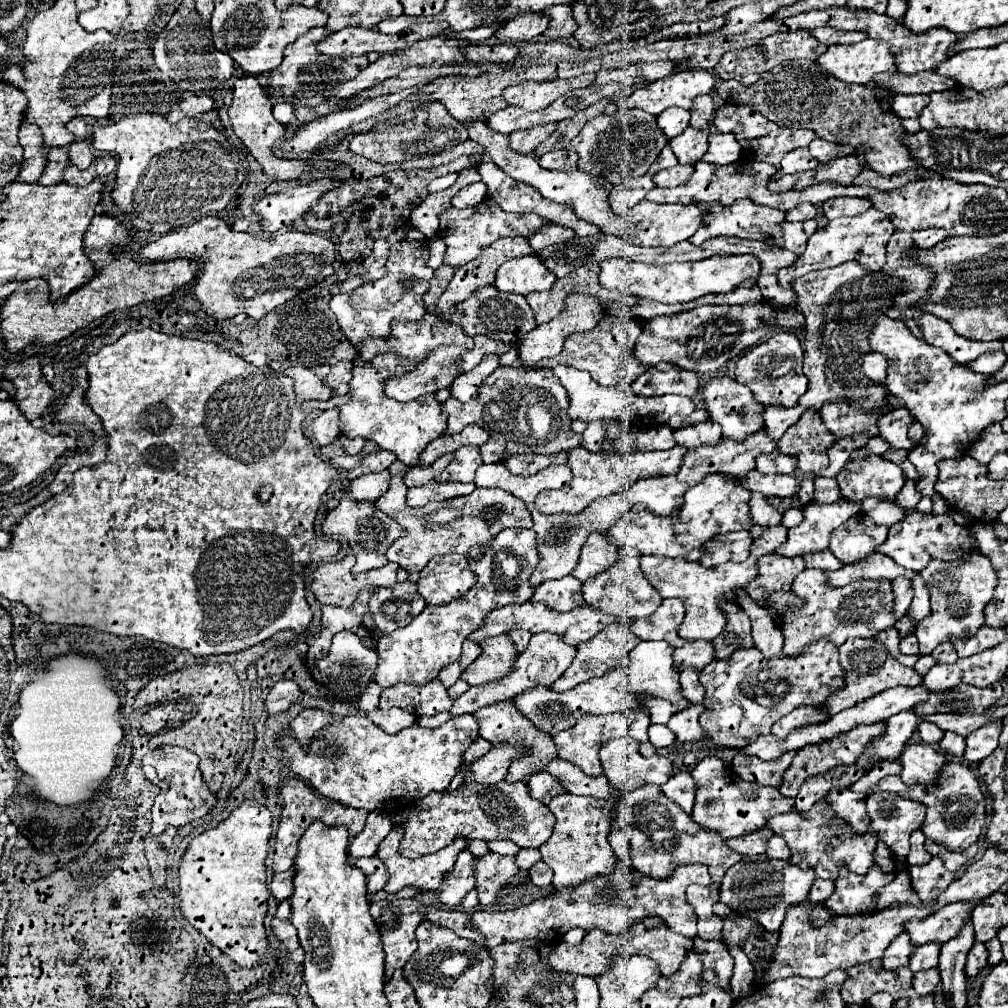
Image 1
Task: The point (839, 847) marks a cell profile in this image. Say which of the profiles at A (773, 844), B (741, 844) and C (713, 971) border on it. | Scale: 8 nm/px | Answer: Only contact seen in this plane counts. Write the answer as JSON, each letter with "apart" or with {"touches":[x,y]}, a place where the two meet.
{"A":{"touches":[786,844]},"B":{"touches":[770,829]},"C":"apart"}

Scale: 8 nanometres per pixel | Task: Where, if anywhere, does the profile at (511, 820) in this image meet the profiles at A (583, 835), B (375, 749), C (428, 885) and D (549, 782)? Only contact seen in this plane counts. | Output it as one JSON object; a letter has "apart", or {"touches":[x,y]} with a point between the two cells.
{"A":{"touches":[553,827]},"B":{"touches":[425,795]},"C":{"touches":[424,854]},"D":{"touches":[533,797]}}

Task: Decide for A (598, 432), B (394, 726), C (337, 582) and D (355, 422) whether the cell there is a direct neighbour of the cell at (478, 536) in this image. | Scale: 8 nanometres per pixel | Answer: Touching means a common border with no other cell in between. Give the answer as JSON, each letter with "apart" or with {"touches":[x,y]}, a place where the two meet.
{"A":"apart","B":"apart","C":{"touches":[394,563]},"D":{"touches":[402,462]}}

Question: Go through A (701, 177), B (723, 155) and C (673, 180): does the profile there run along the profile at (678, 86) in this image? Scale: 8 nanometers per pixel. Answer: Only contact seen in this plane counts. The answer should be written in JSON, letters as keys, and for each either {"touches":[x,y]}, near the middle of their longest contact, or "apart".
{"A":"apart","B":"apart","C":"apart"}

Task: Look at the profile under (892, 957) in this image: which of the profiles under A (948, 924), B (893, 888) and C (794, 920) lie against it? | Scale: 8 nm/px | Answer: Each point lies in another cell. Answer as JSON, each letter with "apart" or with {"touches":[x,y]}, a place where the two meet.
{"A":{"touches":[909,939]},"B":"apart","C":{"touches":[889,943]}}

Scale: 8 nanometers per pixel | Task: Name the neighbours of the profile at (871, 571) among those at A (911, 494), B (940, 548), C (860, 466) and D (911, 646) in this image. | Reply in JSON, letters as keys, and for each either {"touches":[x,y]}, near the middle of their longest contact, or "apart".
{"A":"apart","B":{"touches":[896,561]},"C":"apart","D":"apart"}

